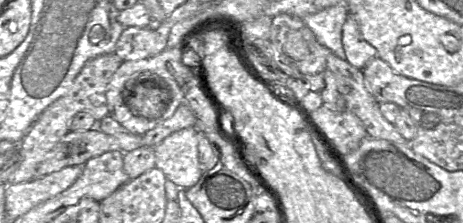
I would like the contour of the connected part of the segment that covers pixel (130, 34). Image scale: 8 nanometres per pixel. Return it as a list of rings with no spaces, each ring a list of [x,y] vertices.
[[[126,27],[115,46],[115,53],[122,59],[141,60],[151,55],[155,43],[154,30],[150,27]]]

